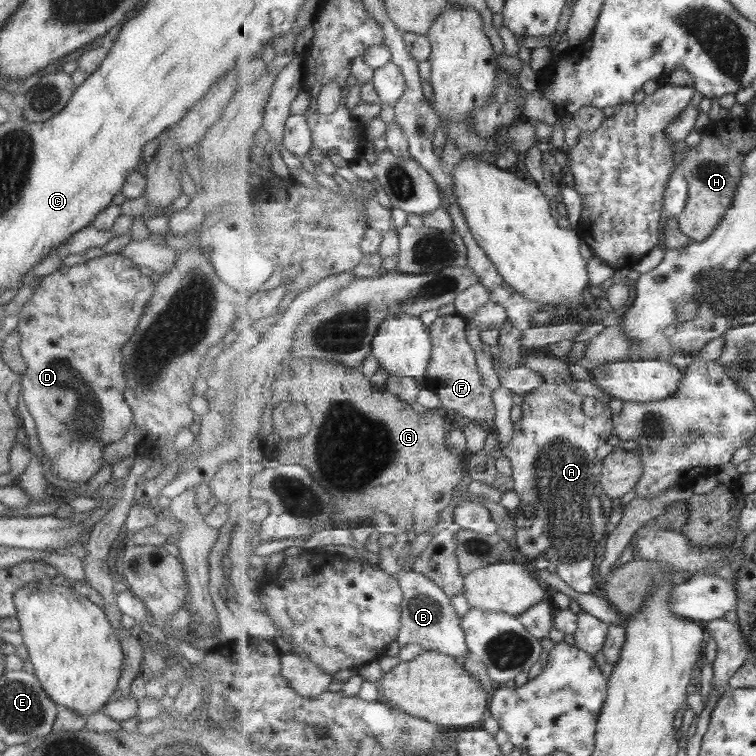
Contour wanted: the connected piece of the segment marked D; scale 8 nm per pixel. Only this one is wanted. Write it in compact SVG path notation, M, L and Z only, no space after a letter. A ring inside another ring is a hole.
M119 252L112 254L103 254L96 258L87 259L83 263L75 264L74 266L61 266L59 269L51 274L47 274L41 278L41 282L35 288L33 295L29 300L21 306L18 312L19 321L17 322L16 330L20 336L19 350L23 360L26 364L26 369L22 372L19 383L20 393L23 397L25 407L34 420L36 428L36 436L43 452L47 454L47 457L51 461L51 474L55 474L60 480L60 484L63 486L71 486L76 484L83 485L87 479L91 478L102 463L102 449L116 440L119 440L125 432L131 431L132 428L132 412L129 406L123 399L123 390L125 390L125 383L123 383L124 377L122 376L123 370L121 370L122 356L120 348L124 345L124 342L129 340L135 332L135 328L143 314L143 310L147 305L147 302L153 295L153 280L147 276L141 274L139 268L130 262L127 258L124 258Z

